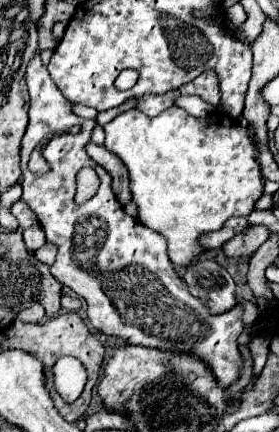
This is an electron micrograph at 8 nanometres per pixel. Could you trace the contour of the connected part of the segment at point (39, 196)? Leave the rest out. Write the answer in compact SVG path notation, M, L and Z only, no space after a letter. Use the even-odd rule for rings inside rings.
M39 53L33 55L25 75L29 87L29 125L21 143L21 167L23 167L23 195L21 199L35 211L47 241L59 247L51 273L65 287L73 289L87 303L87 317L91 325L107 335L121 337L131 345L147 349L191 353L201 359L215 375L217 385L229 391L241 377L245 357L239 351L237 337L245 329L243 305L213 315L207 303L189 295L189 287L173 269L167 257L165 237L123 211L117 197L111 191L109 173L95 163L87 151L85 141L91 141L91 131L97 125L95 119L83 119L73 113L69 103L43 65ZM81 125L81 133L71 135L69 129ZM51 133L53 137L41 147L41 155L49 161L51 171L47 175L33 175L27 167L31 153L39 141ZM81 167L93 167L101 179L101 187L93 199L83 207L71 205L75 197L75 175Z

